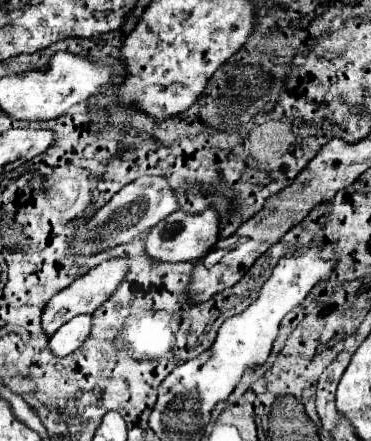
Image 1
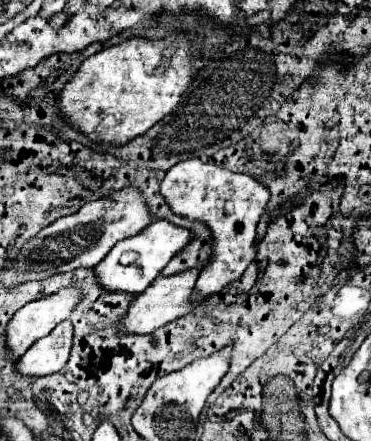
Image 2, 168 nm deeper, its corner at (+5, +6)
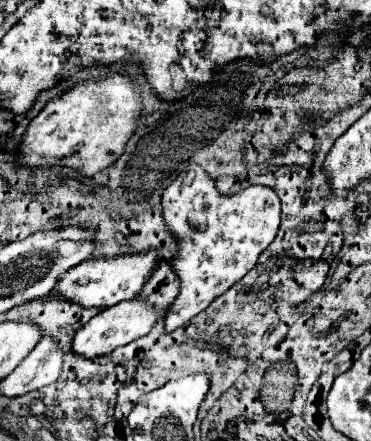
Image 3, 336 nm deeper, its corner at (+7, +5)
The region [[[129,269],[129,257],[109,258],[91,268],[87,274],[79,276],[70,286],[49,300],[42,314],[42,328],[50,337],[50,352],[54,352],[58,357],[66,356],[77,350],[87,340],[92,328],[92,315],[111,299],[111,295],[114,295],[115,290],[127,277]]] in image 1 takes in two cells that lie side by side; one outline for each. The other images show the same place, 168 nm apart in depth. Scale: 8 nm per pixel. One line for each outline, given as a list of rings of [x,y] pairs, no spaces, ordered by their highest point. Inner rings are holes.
[[[119,256],[118,258],[109,258],[98,266],[91,268],[87,274],[79,276],[70,286],[61,290],[56,296],[53,296],[47,303],[47,307],[42,314],[42,328],[47,336],[55,334],[65,322],[74,318],[79,314],[91,314],[93,315],[101,309],[103,304],[107,300],[111,299],[111,295],[114,295],[115,290],[119,288],[119,285],[125,280],[130,269],[130,260],[127,256]]]
[[[79,314],[65,322],[49,339],[50,352],[62,357],[74,352],[90,336],[93,316],[91,314]]]

